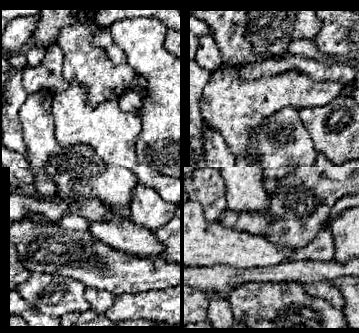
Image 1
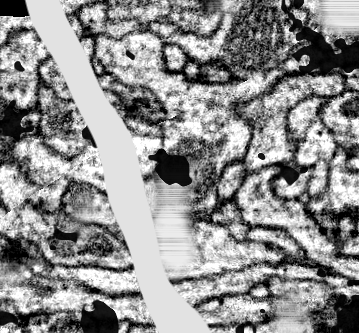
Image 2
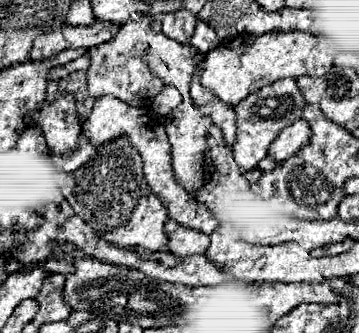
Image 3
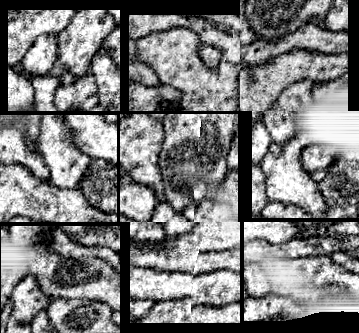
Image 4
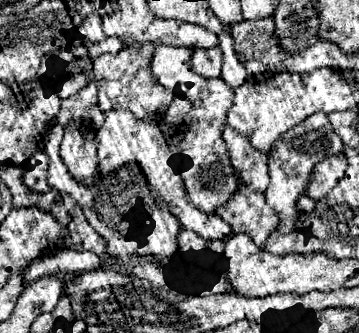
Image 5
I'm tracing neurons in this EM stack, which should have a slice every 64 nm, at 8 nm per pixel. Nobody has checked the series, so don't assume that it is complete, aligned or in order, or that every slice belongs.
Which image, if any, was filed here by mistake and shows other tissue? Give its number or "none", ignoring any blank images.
none

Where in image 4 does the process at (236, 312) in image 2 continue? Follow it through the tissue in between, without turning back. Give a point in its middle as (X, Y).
(213, 289)

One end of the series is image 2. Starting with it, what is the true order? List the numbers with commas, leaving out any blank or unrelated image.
2, 4, 1, 5, 3

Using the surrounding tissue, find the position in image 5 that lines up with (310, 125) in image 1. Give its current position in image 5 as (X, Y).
(342, 131)

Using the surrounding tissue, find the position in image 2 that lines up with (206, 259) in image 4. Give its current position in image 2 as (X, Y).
(209, 286)

